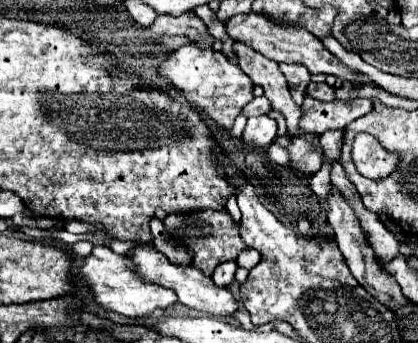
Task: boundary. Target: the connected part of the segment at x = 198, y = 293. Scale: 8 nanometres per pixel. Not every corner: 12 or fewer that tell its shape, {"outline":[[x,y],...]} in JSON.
{"outline":[[152,244],[130,260],[146,282],[212,316],[234,316],[238,302],[198,268],[176,266]]}

